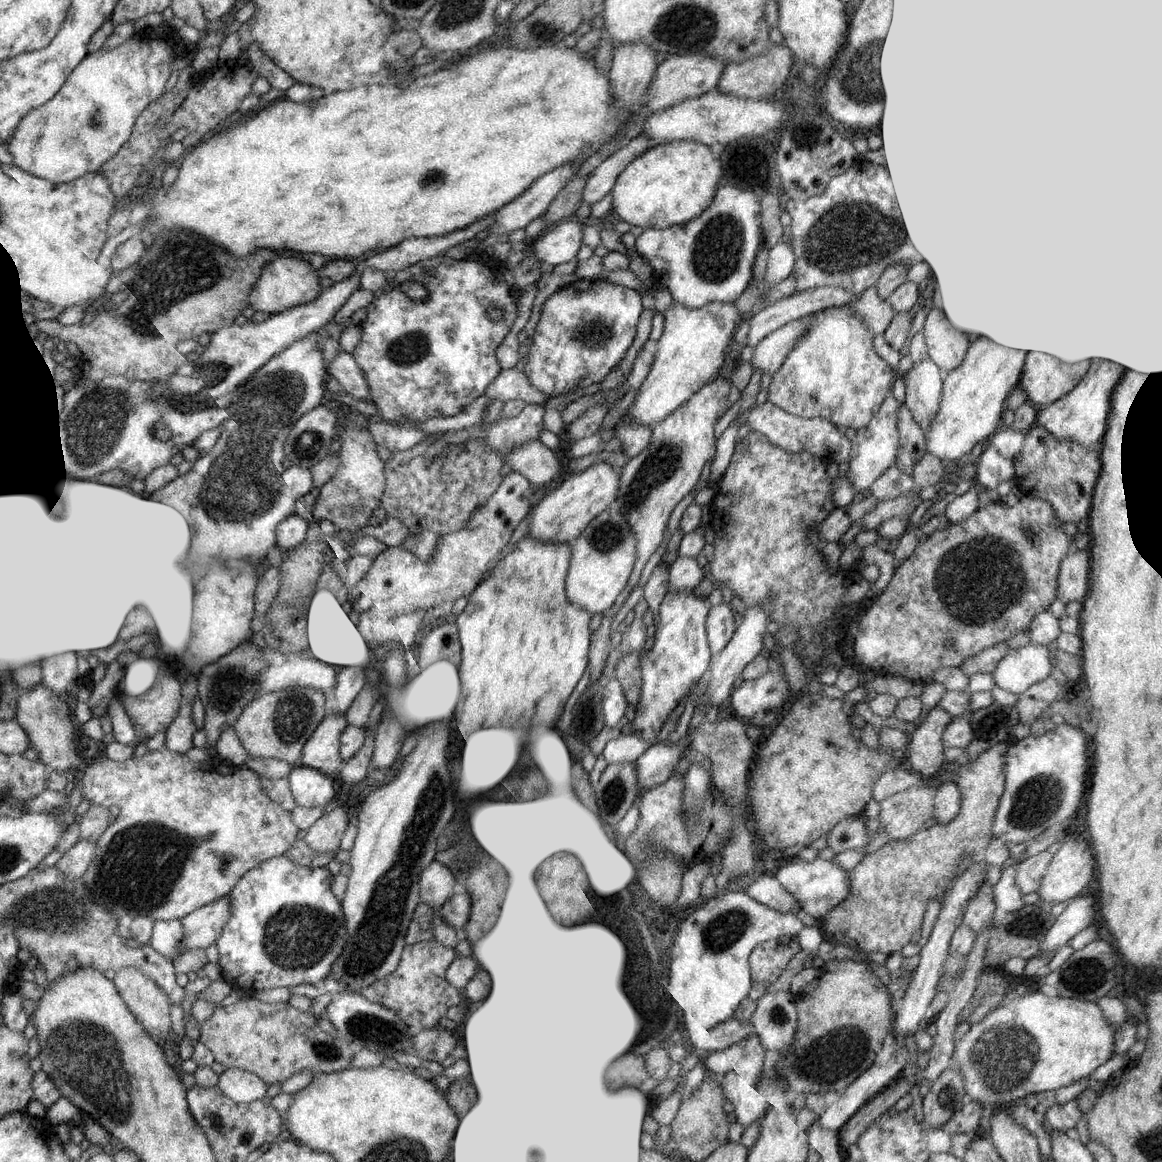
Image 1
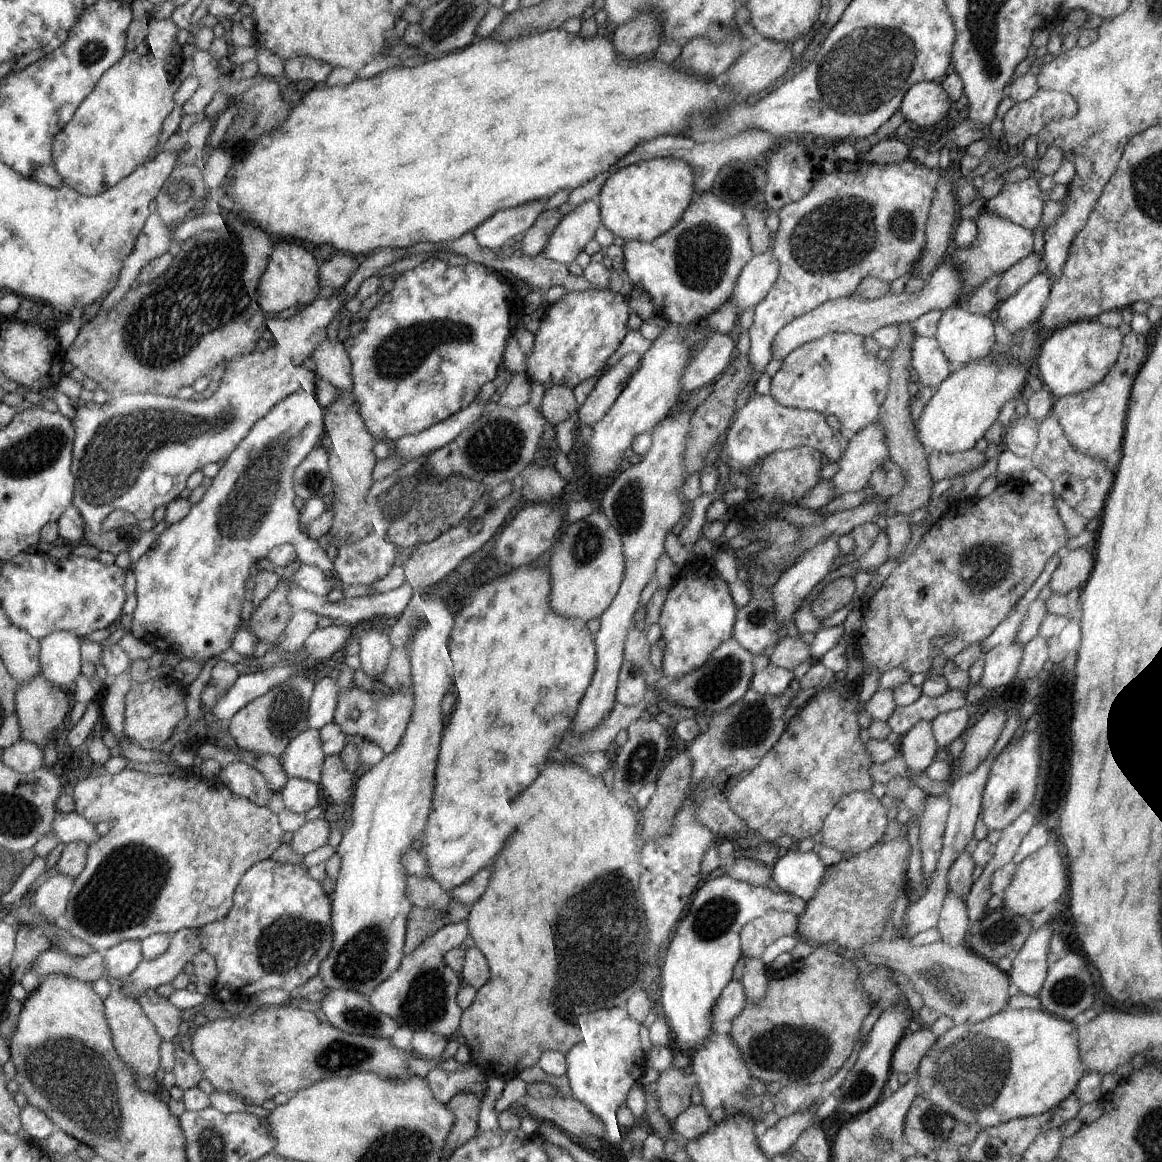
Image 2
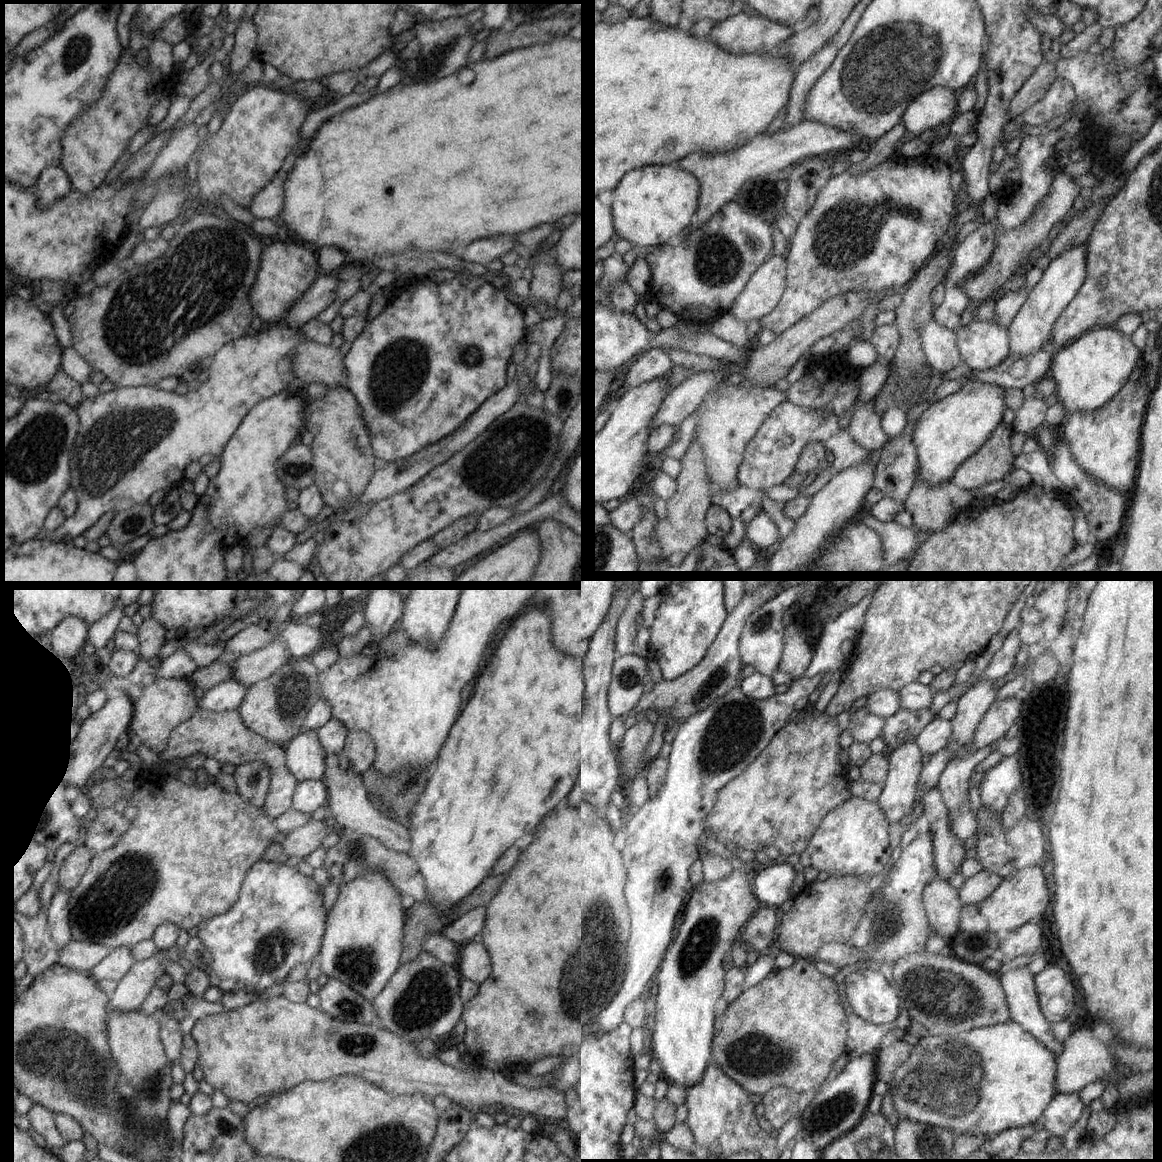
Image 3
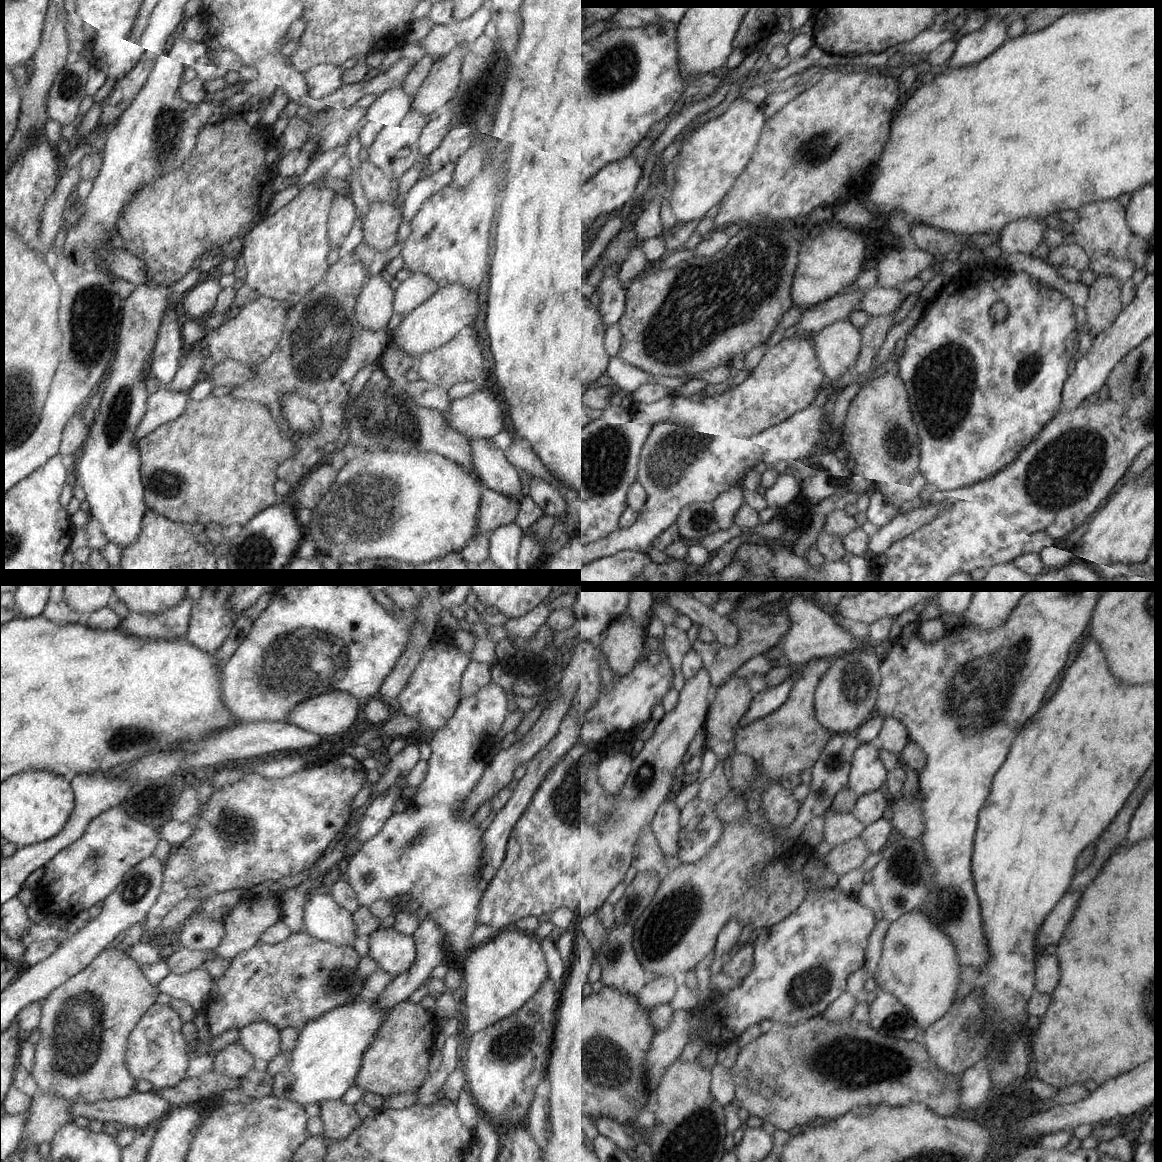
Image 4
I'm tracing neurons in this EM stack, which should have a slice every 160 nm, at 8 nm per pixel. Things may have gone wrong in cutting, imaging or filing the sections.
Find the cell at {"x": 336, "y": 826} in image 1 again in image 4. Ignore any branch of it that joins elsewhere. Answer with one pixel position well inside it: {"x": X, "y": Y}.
{"x": 844, "y": 858}

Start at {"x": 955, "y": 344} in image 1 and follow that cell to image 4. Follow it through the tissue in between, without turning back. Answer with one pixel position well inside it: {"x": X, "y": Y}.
{"x": 394, "y": 950}

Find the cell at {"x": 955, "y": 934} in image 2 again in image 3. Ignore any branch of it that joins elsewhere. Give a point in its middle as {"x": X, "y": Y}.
{"x": 943, "y": 903}

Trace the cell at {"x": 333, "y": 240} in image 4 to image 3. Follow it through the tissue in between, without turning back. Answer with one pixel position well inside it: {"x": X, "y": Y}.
{"x": 898, "y": 796}

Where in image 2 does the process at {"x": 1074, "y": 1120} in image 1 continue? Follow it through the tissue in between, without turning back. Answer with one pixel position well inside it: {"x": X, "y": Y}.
{"x": 1049, "y": 1144}

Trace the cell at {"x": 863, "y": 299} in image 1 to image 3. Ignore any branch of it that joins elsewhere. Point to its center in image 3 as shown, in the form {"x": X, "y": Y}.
{"x": 1012, "y": 246}

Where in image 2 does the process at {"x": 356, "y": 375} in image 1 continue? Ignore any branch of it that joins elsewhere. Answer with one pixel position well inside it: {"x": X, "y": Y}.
{"x": 333, "y": 364}

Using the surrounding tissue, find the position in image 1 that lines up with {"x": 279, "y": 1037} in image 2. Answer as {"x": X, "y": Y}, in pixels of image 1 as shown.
{"x": 276, "y": 1028}

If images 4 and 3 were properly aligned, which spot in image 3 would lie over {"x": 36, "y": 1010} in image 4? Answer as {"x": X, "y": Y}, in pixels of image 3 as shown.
{"x": 662, "y": 419}

